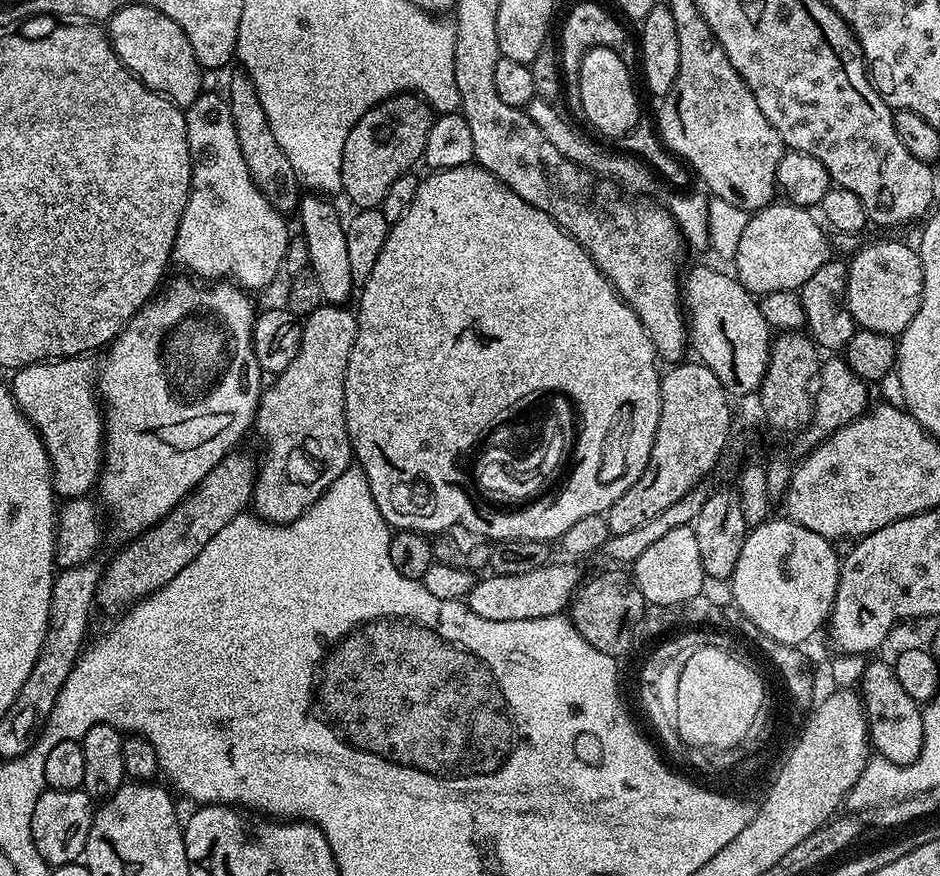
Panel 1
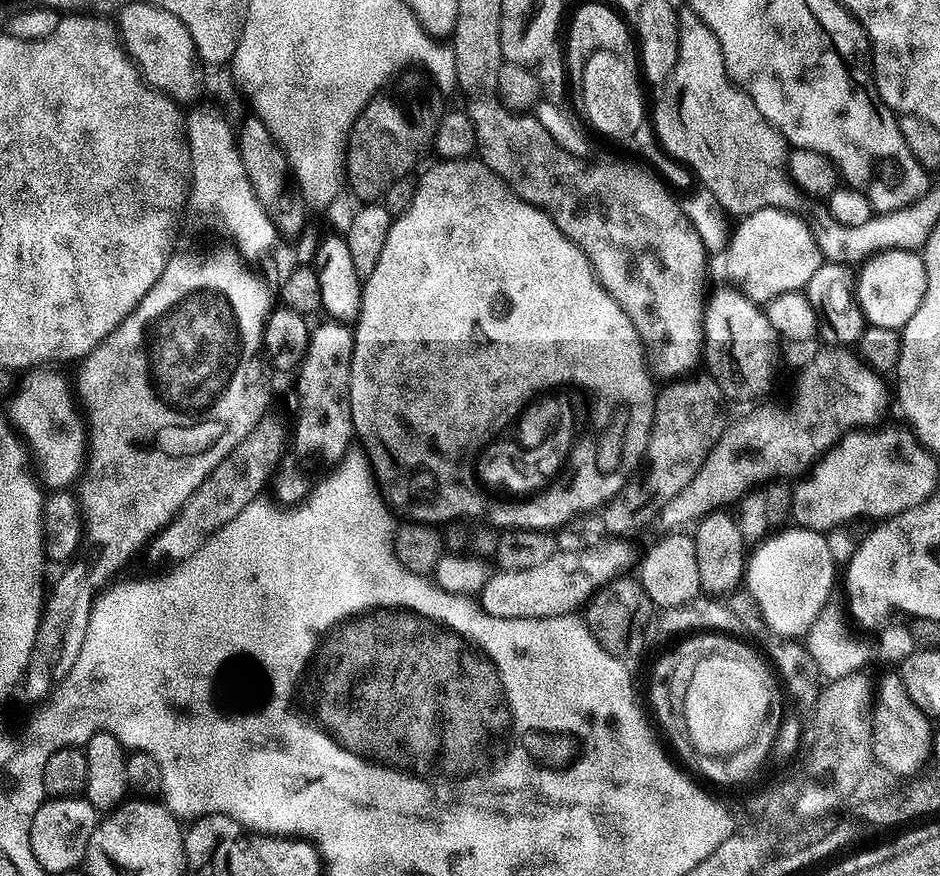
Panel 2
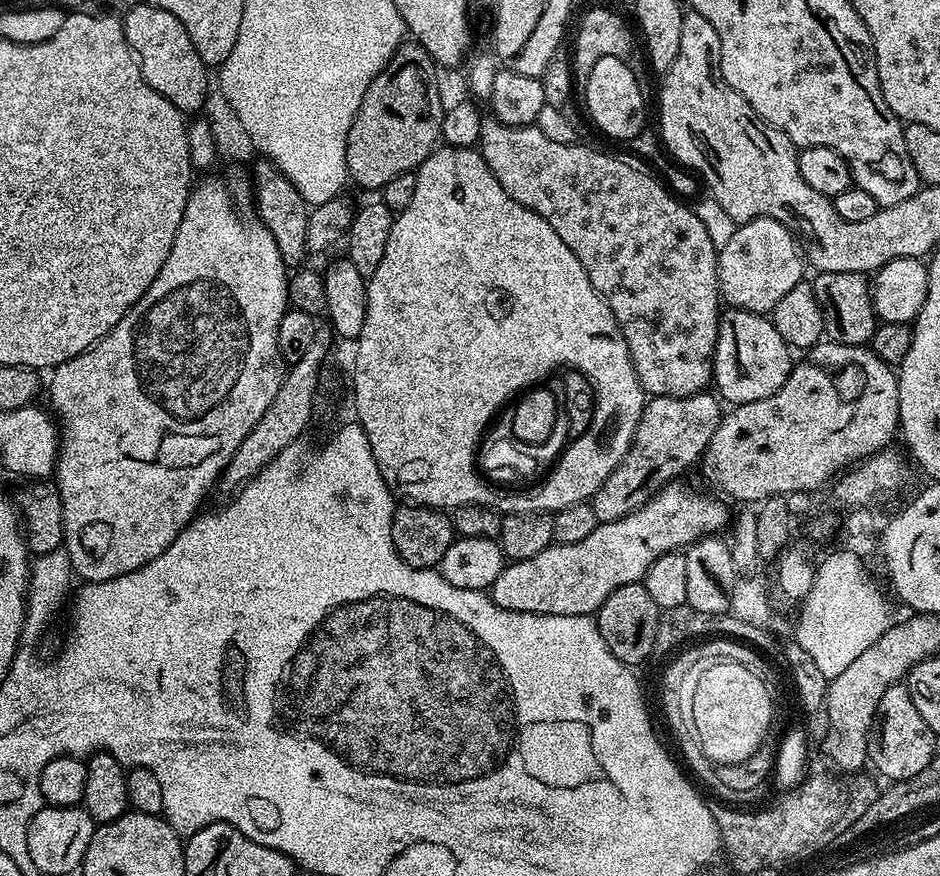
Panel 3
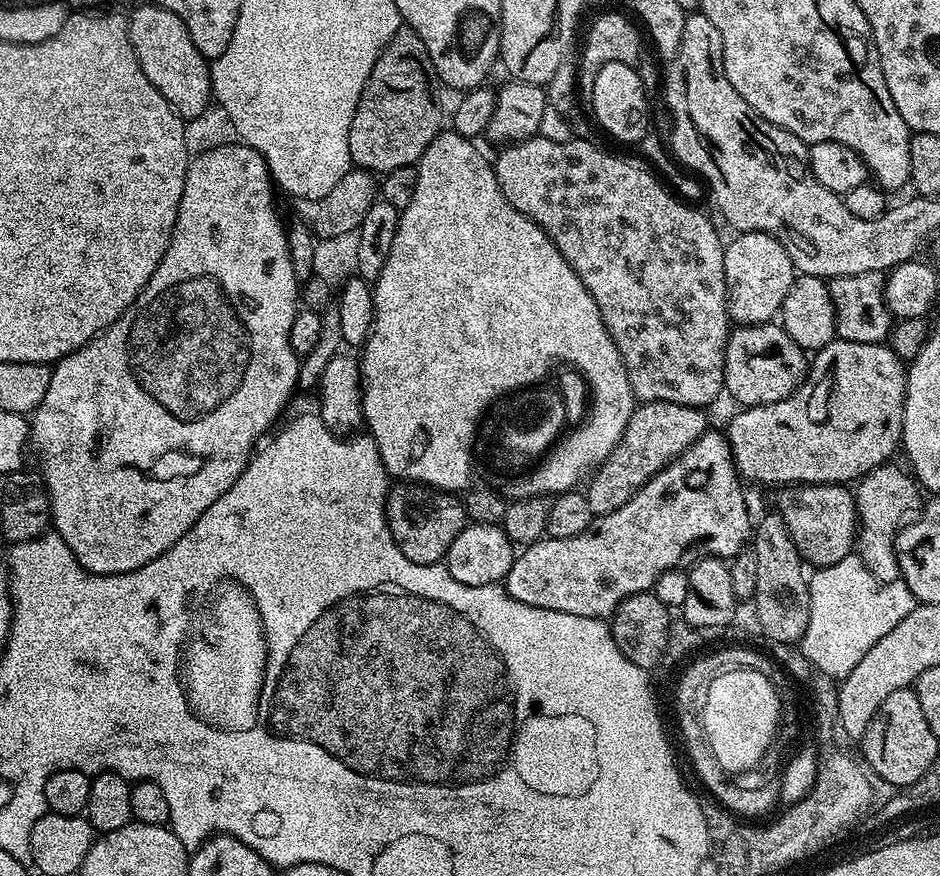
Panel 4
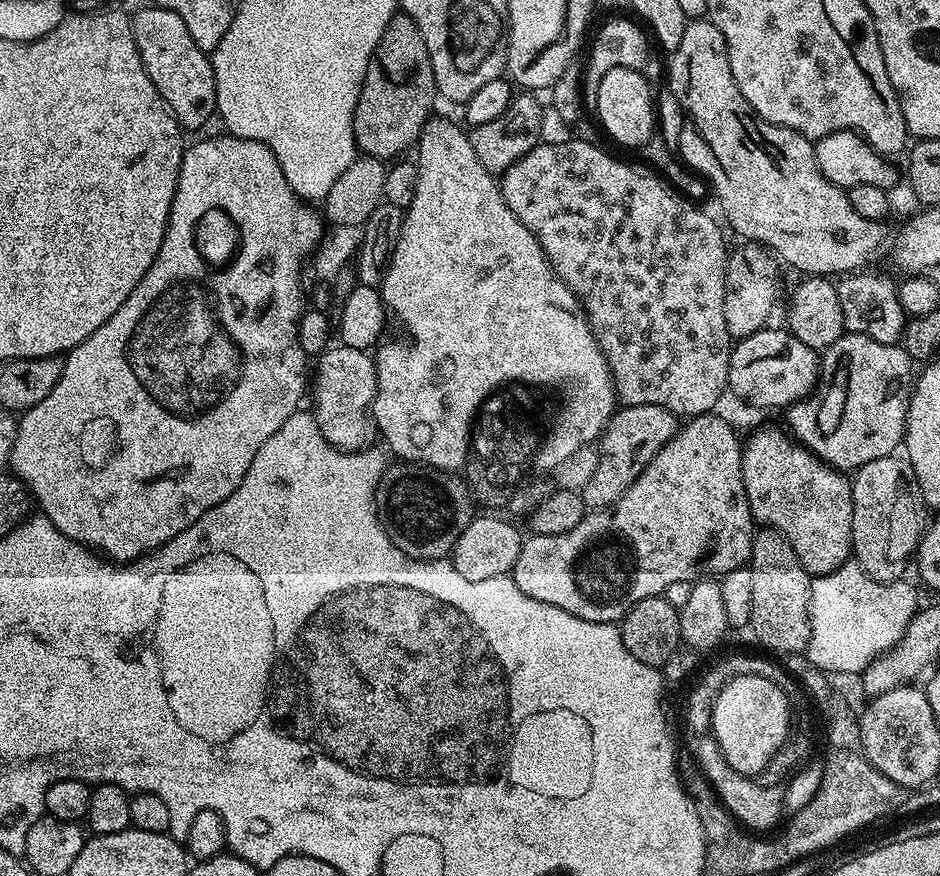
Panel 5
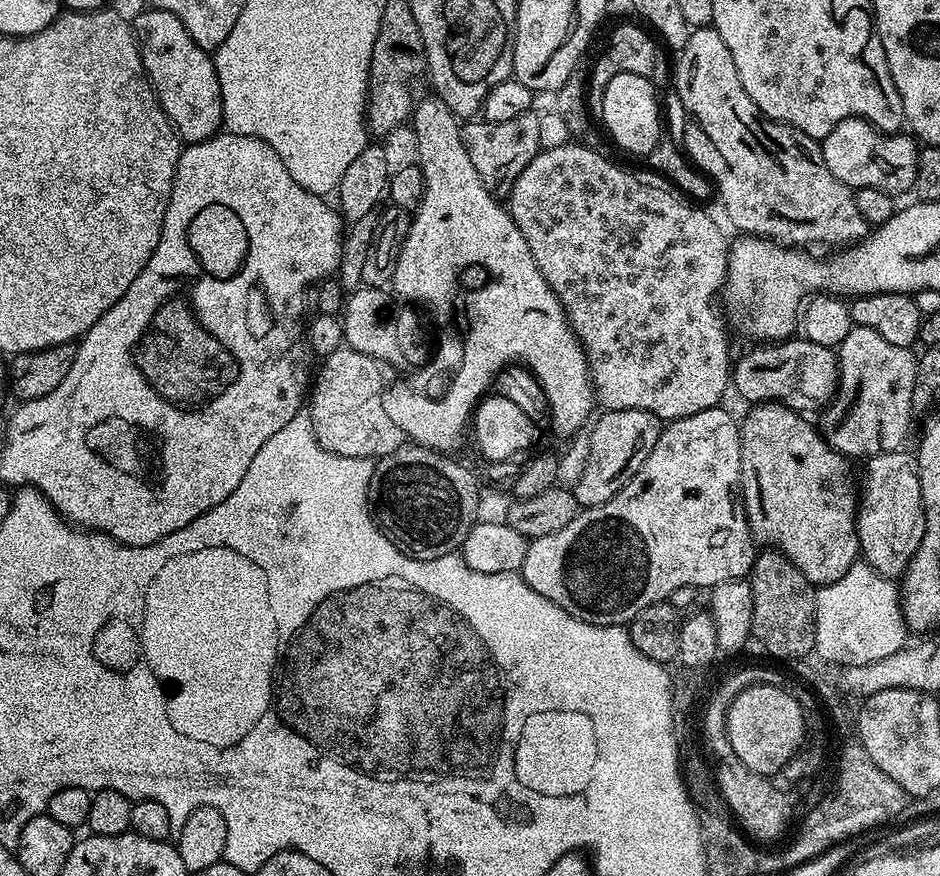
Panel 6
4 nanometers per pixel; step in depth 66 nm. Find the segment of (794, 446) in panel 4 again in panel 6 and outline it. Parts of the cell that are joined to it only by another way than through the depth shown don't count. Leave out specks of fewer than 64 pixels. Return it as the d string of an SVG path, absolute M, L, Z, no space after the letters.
M853 326L838 349L838 383L835 393L832 399L827 401L825 408L828 409L825 410L824 417L818 420L824 441L849 458L869 458L899 449L908 436L908 427L912 424L912 399L916 392L918 393L917 361L917 353L912 348L894 346L886 342L882 334L866 326Z

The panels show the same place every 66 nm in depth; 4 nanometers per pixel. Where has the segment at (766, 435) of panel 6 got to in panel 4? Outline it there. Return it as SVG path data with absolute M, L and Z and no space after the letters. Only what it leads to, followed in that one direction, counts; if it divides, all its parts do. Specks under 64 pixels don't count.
M801 484L789 487L780 496L778 513L800 552L800 558L817 569L841 562L854 552L857 543L856 497L842 484Z

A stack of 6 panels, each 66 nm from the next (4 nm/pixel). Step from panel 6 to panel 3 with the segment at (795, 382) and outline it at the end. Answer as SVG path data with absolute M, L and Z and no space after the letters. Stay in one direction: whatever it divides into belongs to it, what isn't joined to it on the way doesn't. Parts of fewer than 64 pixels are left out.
M733 308L720 317L716 349L712 355L712 378L717 393L729 405L758 402L778 394L794 367L793 353L767 315Z

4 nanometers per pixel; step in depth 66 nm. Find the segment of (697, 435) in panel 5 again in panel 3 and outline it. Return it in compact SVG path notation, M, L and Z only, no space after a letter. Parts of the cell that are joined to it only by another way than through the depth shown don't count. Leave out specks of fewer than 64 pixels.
M684 482L664 485L641 508L614 522L597 523L594 534L582 538L582 542L554 542L549 548L542 550L542 554L534 554L534 558L511 561L492 583L492 601L515 612L537 612L543 616L592 616L602 606L602 602L606 602L606 598L614 594L614 590L618 590L620 586L641 583L648 573L648 567L660 556L687 549L688 545L704 536L723 533L723 528L725 527L725 531L730 524L729 505L723 499L720 501L712 496L703 496L700 492L688 492L687 486L680 483Z

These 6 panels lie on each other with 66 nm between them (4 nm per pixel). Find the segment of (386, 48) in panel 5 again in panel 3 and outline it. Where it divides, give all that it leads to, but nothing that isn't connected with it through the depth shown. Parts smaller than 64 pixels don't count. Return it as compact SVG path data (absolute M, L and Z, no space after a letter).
M405 42L392 55L388 65L376 75L374 82L370 82L346 138L346 166L353 185L356 183L360 188L383 190L390 178L415 172L422 161L436 151L441 143L440 127L446 107L445 101L440 101L440 84L436 81L436 72L438 73L436 61L421 44Z

